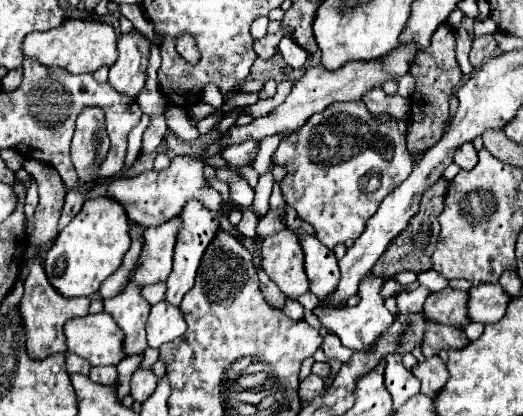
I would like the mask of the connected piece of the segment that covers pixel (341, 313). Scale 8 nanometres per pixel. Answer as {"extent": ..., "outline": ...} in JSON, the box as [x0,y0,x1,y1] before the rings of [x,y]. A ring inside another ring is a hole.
{"extent":[313,272,395,352],"outline":[[[369,272],[365,278],[361,278],[359,284],[359,304],[354,307],[344,307],[341,309],[323,309],[317,306],[313,310],[313,314],[319,318],[319,322],[331,330],[333,334],[337,334],[341,338],[341,344],[345,344],[349,350],[353,352],[365,352],[369,350],[369,346],[375,344],[377,336],[381,336],[381,332],[385,328],[389,328],[389,324],[393,324],[395,316],[385,308],[385,300],[381,298],[381,288],[387,282],[387,276],[375,276],[373,272]]]}

